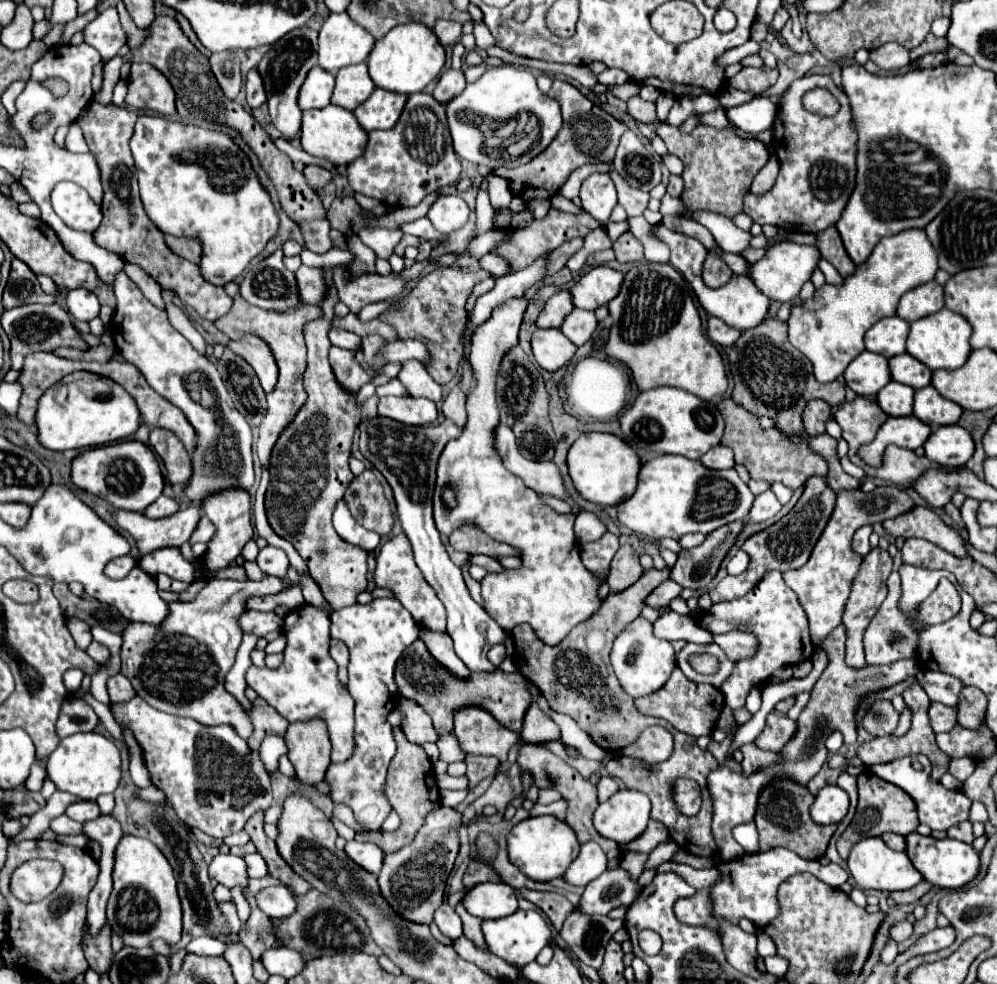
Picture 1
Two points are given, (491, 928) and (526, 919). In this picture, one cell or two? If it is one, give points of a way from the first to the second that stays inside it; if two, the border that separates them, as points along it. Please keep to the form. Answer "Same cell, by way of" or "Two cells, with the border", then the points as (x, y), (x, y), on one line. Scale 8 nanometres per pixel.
Same cell, by way of (509, 931)

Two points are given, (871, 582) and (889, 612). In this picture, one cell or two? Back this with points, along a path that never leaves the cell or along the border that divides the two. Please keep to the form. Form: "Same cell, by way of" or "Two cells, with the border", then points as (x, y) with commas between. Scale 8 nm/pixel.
Two cells, with the border (867, 663), (863, 647), (863, 637), (866, 628), (870, 625), (872, 618), (876, 615), (882, 602), (884, 602), (888, 595), (887, 581), (893, 572)

